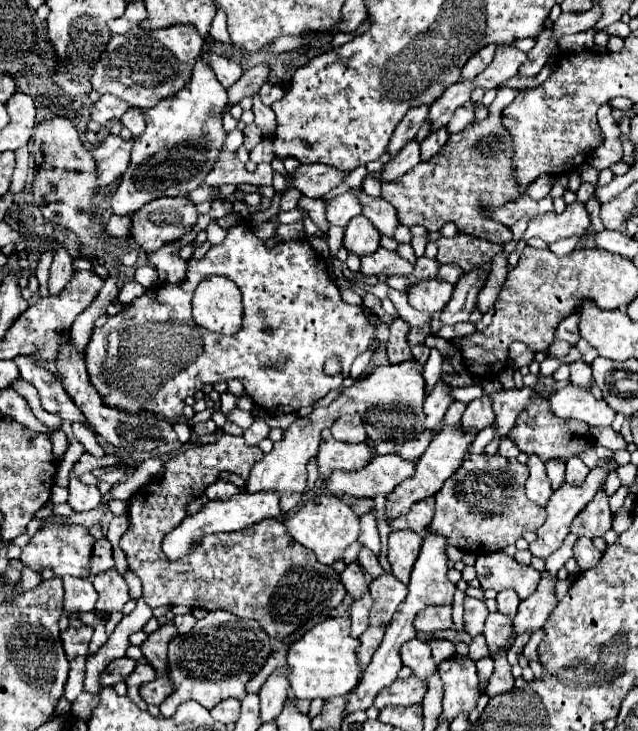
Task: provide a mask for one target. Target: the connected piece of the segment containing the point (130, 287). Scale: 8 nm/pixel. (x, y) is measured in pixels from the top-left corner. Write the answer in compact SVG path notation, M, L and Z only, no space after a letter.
M129 281L129 283L125 283L125 285L121 287L117 299L119 299L119 303L131 303L131 301L135 301L137 297L141 297L145 291L147 291L147 289L145 289L143 285L139 285L137 281Z

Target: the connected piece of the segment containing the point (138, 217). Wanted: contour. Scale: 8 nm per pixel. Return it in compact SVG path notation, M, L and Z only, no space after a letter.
M161 197L151 201L149 205L143 205L137 213L133 213L133 229L131 235L139 247L143 247L147 253L153 253L167 245L169 241L175 241L183 237L191 227L197 223L197 209L195 205L185 197Z

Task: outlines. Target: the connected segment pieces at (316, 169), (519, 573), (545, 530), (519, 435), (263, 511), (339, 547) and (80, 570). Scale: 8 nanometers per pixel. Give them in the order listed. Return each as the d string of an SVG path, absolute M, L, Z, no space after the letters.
M301 165L293 173L293 187L297 187L307 197L325 197L333 187L341 185L349 173L333 169L333 165Z
M505 551L481 553L477 557L475 569L483 589L493 589L493 591L513 589L521 601L527 599L537 589L539 573L533 569L533 565L521 565Z
M603 459L603 461L597 463L597 467L593 467L593 469L589 471L587 479L585 479L581 485L563 483L559 489L553 491L553 495L551 495L549 501L547 501L547 513L549 513L549 517L547 517L547 521L537 529L537 535L539 535L537 541L531 543L531 547L529 547L529 551L531 551L535 557L543 557L543 559L545 559L545 557L549 557L553 551L559 549L559 545L563 543L563 539L569 535L569 525L571 525L571 521L573 521L575 515L595 497L597 489L601 489L601 487L605 485L609 473L611 473L609 461Z
M533 397L531 403L519 413L513 429L509 431L509 439L519 447L519 451L527 453L527 455L539 455L541 461L547 461L547 459L569 459L573 455L577 455L579 451L583 451L587 445L589 445L589 439L587 439L587 423L583 421L569 421L569 419L561 419L557 415L553 415L549 411L549 405L547 405L547 399L543 397Z
M261 491L261 493L251 493L251 495L239 493L239 495L235 495L233 499L227 499L227 501L219 501L219 499L207 501L197 513L187 515L181 521L181 525L177 525L171 533L165 535L161 549L163 549L163 553L169 561L177 561L177 559L193 553L193 549L201 543L201 539L205 535L223 533L223 531L239 531L239 529L251 527L251 525L255 525L255 523L259 523L267 517L275 517L275 519L281 517L279 499L277 499L277 493L273 493L273 491Z
M335 495L311 497L295 515L285 519L285 527L297 543L311 549L317 555L317 559L327 565L341 559L345 549L359 537L359 517L353 513L353 509L347 503L343 503Z
M47 523L43 529L39 529L35 533L35 537L31 537L31 541L27 543L27 547L23 549L19 559L27 567L31 567L33 571L39 571L41 567L51 567L57 577L65 577L65 575L87 577L89 575L87 565L89 565L89 555L91 555L93 543L95 543L93 535L83 525L53 525L53 523Z

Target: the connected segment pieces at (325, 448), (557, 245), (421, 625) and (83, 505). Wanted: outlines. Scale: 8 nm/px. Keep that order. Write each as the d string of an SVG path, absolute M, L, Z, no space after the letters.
M325 429L321 433L321 445L317 453L317 465L321 477L327 477L335 469L343 471L357 471L369 463L371 447L367 443L341 443L335 441Z
M573 237L561 239L549 245L549 249L557 255L566 255L571 253L578 246L580 238Z
M429 607L429 609L421 609L421 613L417 613L415 617L415 629L419 631L435 631L435 629L451 629L453 621L451 621L451 607Z
M72 471L69 476L69 505L81 513L81 511L89 511L95 509L101 501L101 493L97 489L97 485L83 485L79 479L73 475Z

